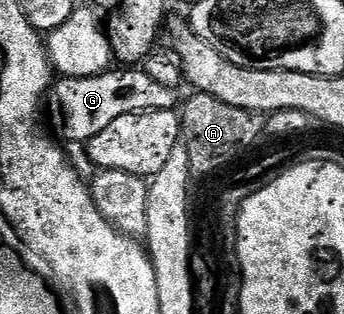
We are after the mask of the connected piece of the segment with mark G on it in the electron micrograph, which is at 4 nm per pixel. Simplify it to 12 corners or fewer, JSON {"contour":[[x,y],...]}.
{"contour":[[135,66],[59,78],[51,120],[88,142],[127,114],[172,110],[180,93]]}

